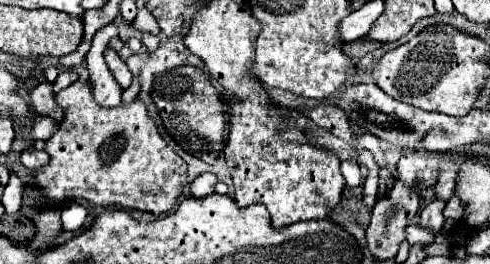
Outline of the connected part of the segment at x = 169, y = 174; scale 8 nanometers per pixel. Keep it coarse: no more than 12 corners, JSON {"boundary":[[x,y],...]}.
{"boundary":[[91,81],[57,93],[51,205],[167,213],[187,163],[139,95],[99,107]]}

